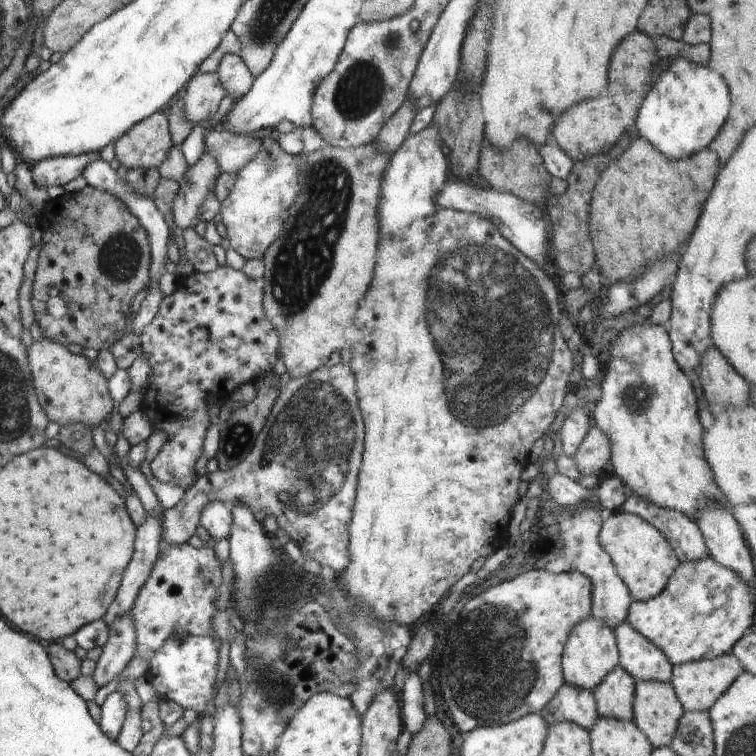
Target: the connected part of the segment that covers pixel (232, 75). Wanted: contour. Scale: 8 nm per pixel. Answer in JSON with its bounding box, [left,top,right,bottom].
[217,54,254,103]

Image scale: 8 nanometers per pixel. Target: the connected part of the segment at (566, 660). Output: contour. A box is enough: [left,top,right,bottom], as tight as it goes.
[561,615,619,692]

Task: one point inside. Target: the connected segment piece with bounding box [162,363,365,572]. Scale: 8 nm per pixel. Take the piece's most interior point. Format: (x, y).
(302, 469)

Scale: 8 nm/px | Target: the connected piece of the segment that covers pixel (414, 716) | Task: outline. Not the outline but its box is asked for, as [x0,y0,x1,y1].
[400,671,427,735]

